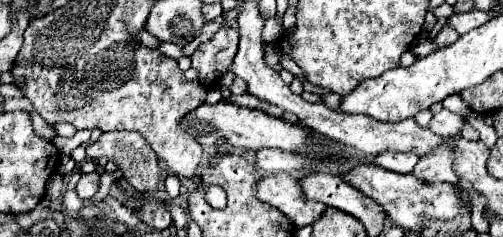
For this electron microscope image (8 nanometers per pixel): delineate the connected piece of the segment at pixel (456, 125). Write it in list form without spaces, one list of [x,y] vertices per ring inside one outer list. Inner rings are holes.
[[[442,109],[440,113],[436,113],[430,121],[430,129],[436,133],[436,135],[442,135],[442,137],[454,137],[454,135],[460,135],[462,133],[462,127],[464,127],[466,119],[448,111],[448,109]]]

